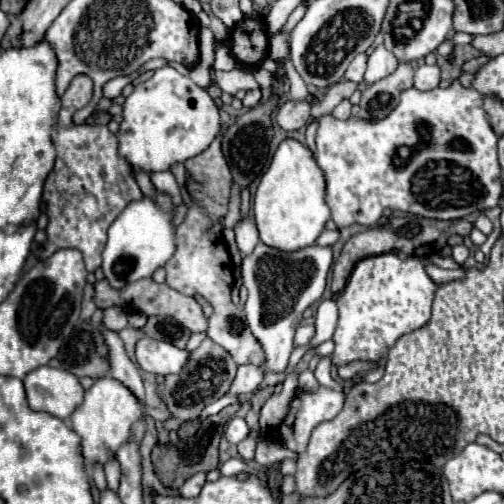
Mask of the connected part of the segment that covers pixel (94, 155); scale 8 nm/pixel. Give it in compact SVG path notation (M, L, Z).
M76 76L62 96L62 108L54 134L58 158L54 170L44 184L46 214L50 218L46 228L48 242L40 250L40 258L46 258L60 248L76 248L82 252L88 272L94 272L102 264L102 250L106 244L108 226L122 214L122 210L130 202L144 196L134 180L132 166L118 154L116 134L112 134L108 126L72 124L72 114L80 110L82 104L88 104L88 98L92 98L92 86L94 84L88 76Z

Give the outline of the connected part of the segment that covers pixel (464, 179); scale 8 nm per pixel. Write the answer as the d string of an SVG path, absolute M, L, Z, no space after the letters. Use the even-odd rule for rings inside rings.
M454 80L448 88L428 92L410 88L402 92L398 106L382 120L362 120L358 116L338 120L334 116L322 116L318 122L316 162L324 172L326 204L338 228L352 224L374 226L386 208L436 220L458 220L494 208L502 198L502 174L496 158L498 136L490 128L482 94L472 86L462 86L460 80Z

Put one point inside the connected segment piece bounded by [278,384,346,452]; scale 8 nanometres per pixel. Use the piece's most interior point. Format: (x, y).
(307, 409)

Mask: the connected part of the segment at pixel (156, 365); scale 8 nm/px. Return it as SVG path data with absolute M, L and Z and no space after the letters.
M144 336L136 344L136 362L142 370L152 374L176 374L186 364L190 352L176 348L170 342Z

